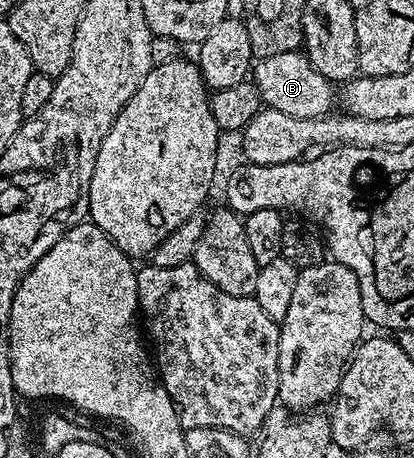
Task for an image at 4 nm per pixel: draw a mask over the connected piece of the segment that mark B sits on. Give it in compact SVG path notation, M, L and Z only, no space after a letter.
M299 50L274 53L265 59L256 59L250 71L250 83L264 107L273 107L278 113L294 119L318 119L327 116L332 99L334 103L333 84L322 77L322 73L315 71Z

